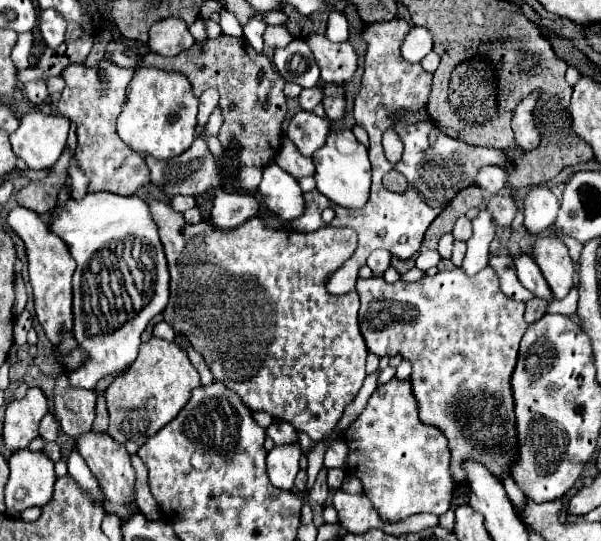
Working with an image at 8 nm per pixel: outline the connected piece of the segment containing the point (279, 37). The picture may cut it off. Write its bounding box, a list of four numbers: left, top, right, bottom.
[263,25,295,49]

